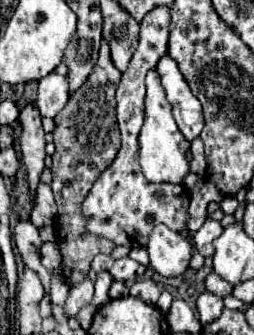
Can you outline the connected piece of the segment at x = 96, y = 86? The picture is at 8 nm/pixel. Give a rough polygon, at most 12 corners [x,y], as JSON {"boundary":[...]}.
{"boundary":[[103,39],[55,117],[51,189],[63,275],[87,277],[113,241],[81,205],[119,151],[121,71]]}

